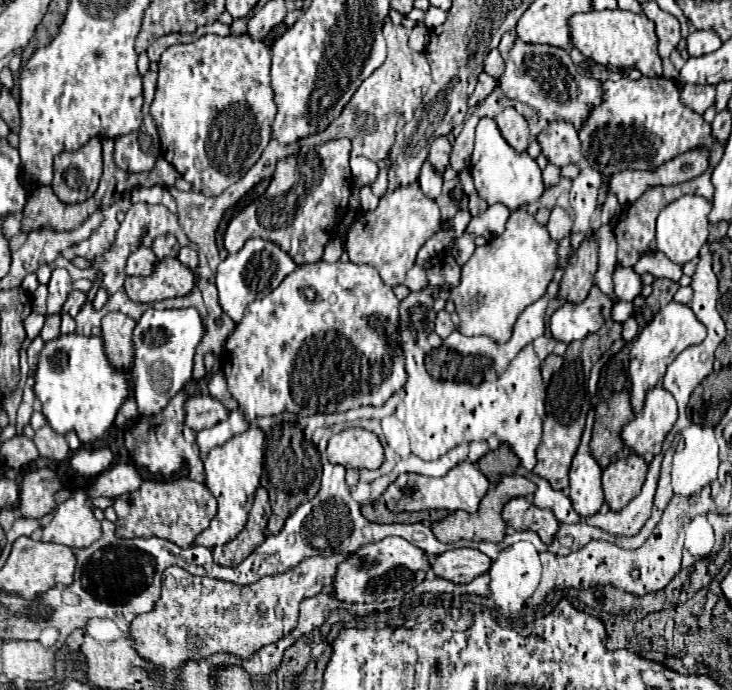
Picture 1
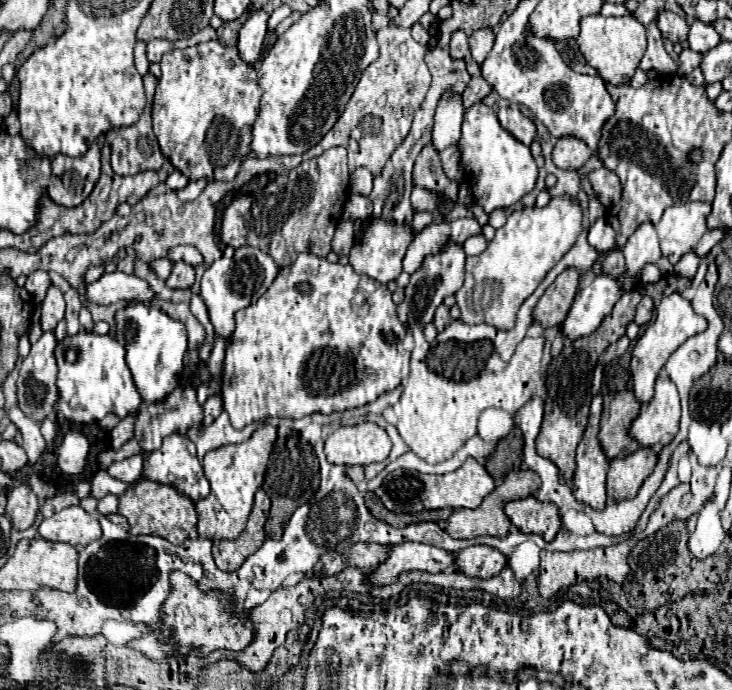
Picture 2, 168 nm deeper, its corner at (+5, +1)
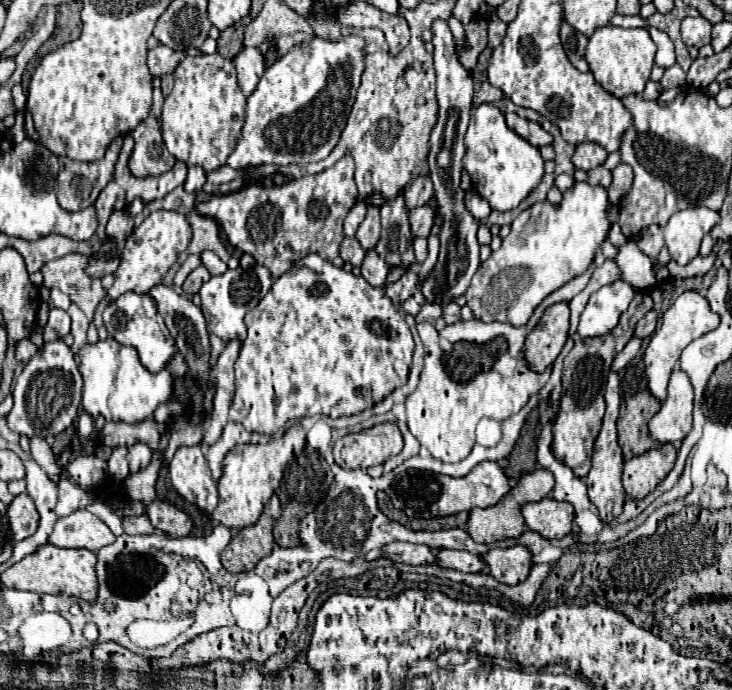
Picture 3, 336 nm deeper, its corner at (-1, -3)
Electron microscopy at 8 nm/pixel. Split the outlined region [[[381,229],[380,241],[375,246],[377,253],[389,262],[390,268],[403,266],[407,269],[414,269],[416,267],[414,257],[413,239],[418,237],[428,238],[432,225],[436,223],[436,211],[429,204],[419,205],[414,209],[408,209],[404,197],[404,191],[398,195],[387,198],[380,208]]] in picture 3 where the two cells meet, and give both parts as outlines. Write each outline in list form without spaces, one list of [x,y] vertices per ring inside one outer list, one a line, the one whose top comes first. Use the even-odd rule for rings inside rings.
[[[404,191],[387,198],[380,208],[380,241],[375,246],[377,253],[389,262],[390,268],[403,266],[407,269],[416,267],[414,257],[412,228],[409,222],[410,210],[406,205]]]
[[[429,204],[419,205],[410,210],[409,222],[415,238],[428,238],[432,225],[436,223],[436,211]]]

